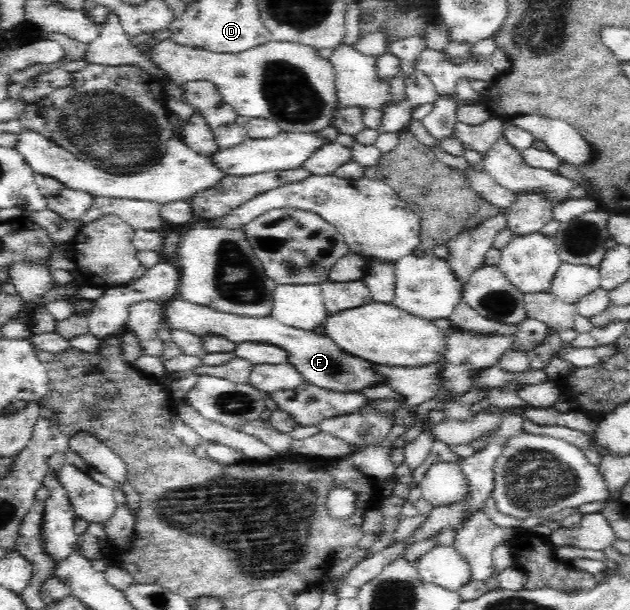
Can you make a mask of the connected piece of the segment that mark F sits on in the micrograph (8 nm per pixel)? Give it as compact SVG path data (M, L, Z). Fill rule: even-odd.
M177 295L174 300L166 304L166 324L169 329L185 329L200 338L217 334L225 336L231 342L239 344L241 342L259 342L275 345L285 353L287 359L307 384L318 386L319 388L337 392L362 392L371 386L386 384L387 377L377 371L377 364L355 357L338 346L331 336L327 334L317 334L315 331L308 331L299 328L286 326L275 321L271 316L266 318L239 317L237 315L227 315L219 313L205 306L191 305L191 302L183 301Z

